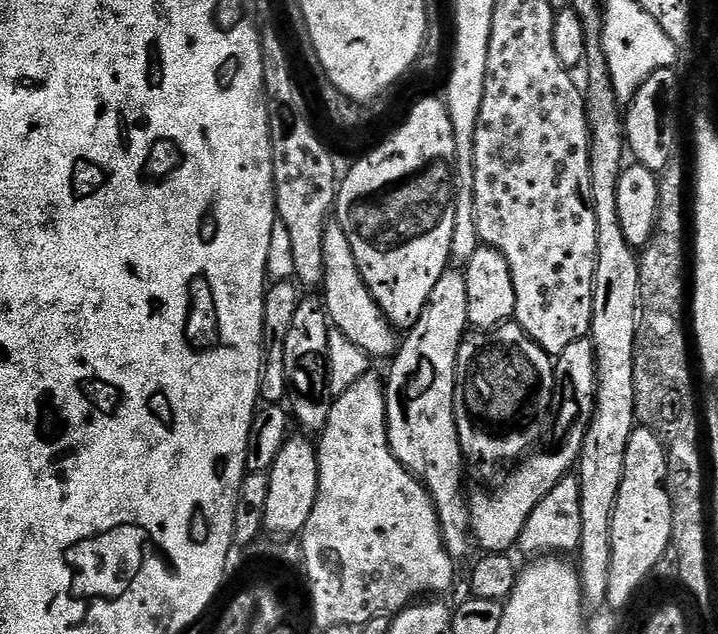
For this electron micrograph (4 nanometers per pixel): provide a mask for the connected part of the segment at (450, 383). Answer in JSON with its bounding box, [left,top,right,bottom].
[386,270,474,562]

